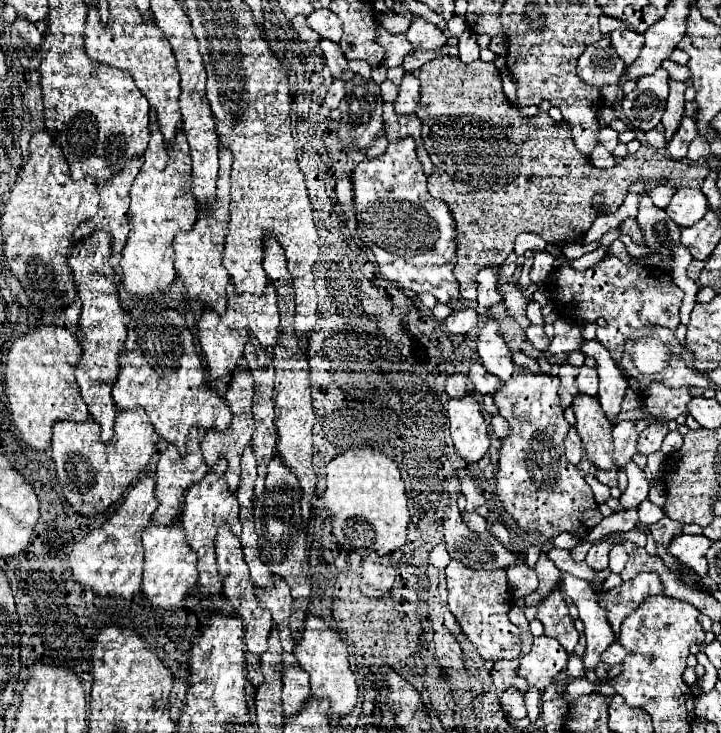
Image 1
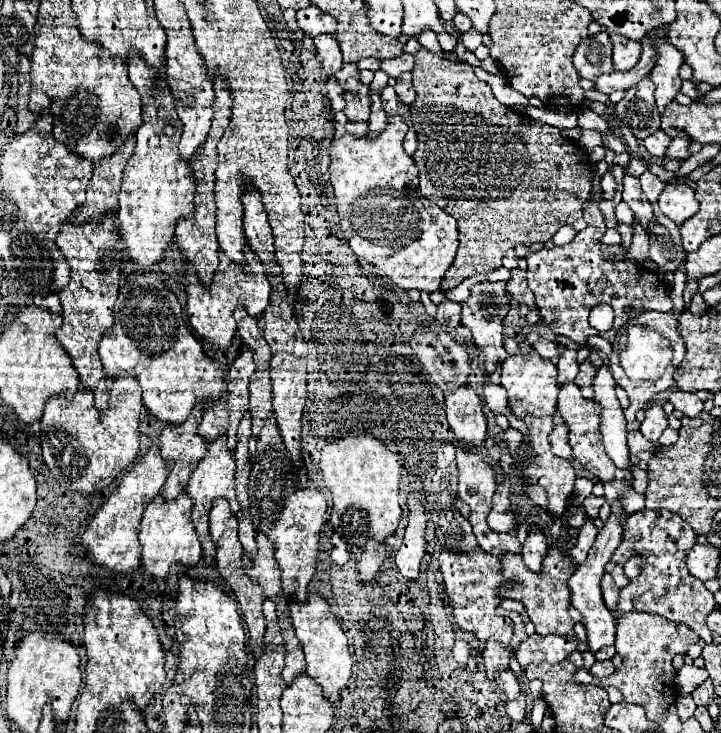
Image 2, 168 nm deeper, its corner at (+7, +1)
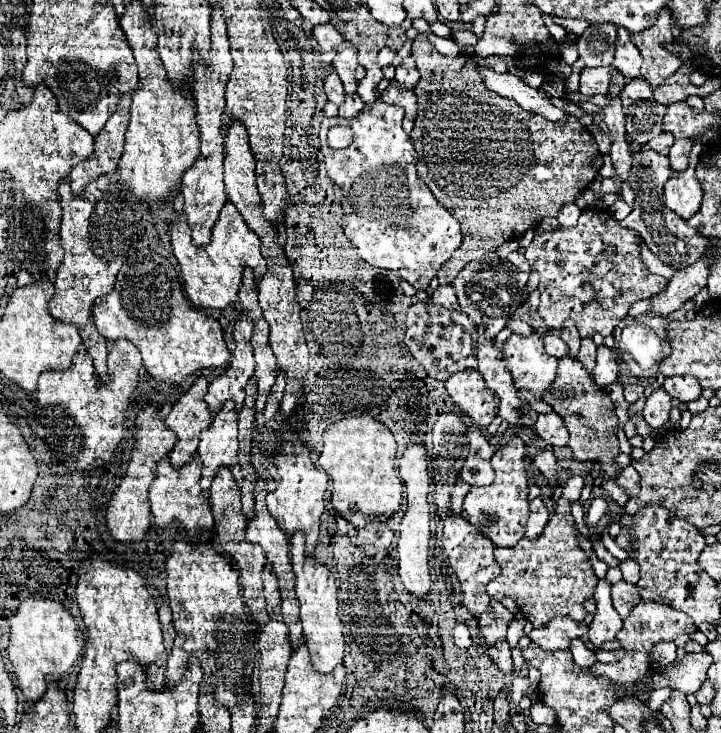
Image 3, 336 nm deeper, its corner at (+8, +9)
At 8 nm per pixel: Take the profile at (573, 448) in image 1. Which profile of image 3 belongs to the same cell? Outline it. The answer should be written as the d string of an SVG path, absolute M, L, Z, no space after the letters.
M557 413L539 415L535 421L535 431L545 443L549 443L553 447L563 447L569 441L569 433L567 433L561 417L557 417Z

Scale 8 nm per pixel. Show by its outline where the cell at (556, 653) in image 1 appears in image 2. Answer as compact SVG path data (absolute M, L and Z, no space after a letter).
M532 635L526 641L520 643L520 647L516 649L516 661L520 663L522 669L526 669L530 663L558 663L562 659L566 659L572 651L576 649L576 641L574 639L566 639L566 637L558 637L558 635Z

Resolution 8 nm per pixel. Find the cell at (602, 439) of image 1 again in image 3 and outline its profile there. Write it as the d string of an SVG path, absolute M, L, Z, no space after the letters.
M565 355L559 359L559 369L557 377L551 383L551 389L543 393L543 401L553 407L557 415L563 417L565 427L569 429L569 447L573 451L573 457L577 461L599 461L601 467L605 469L605 475L609 479L619 475L619 469L615 469L613 459L619 455L619 439L617 439L617 415L613 401L609 399L607 391L595 385L593 377L589 371L573 357Z

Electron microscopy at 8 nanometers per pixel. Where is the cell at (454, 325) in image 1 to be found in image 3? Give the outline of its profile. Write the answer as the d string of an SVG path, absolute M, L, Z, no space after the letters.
M453 285L437 287L437 289L433 291L433 295L431 295L431 301L437 301L437 305L447 307L447 309L459 309L459 305L457 305L457 295L455 295Z

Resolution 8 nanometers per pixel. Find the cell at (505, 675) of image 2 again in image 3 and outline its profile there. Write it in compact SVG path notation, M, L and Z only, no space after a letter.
M499 641L499 643L495 643L493 647L489 647L487 653L489 653L489 657L495 661L495 665L497 665L501 671L509 673L509 671L513 669L511 649L509 649L509 643L507 643L507 641Z

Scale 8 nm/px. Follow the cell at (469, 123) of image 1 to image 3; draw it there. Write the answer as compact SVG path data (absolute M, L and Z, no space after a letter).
M425 33L413 39L411 55L421 73L421 81L415 87L419 113L411 131L411 141L417 151L417 173L435 199L461 223L463 231L461 247L437 273L439 285L445 285L451 283L469 261L485 253L495 253L503 241L519 239L525 231L537 229L545 217L557 217L565 203L575 201L575 197L591 185L603 165L603 155L577 117L567 115L565 123L553 123L539 113L521 109L513 99L505 99L487 89L477 71L479 63L475 55L461 53L457 59L443 57Z

